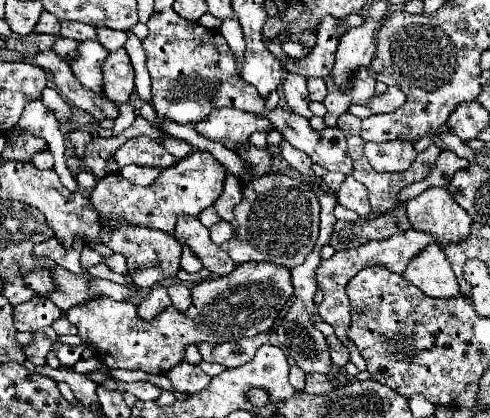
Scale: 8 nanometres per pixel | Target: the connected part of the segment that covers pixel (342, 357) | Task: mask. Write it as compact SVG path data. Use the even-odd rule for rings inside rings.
M318 319L314 323L316 323L316 329L320 329L320 333L326 337L326 343L330 347L332 363L338 365L338 367L344 367L344 363L348 363L348 349L344 347L344 343L334 335L334 331L332 331L332 327L328 323L318 321Z

